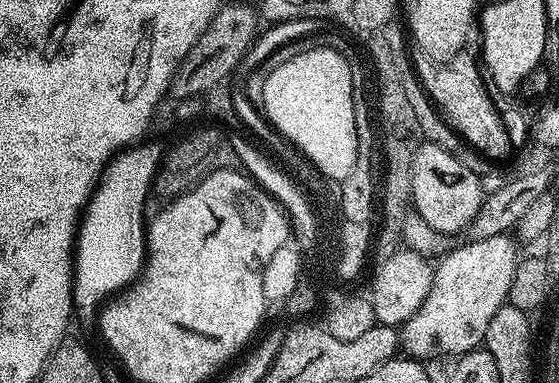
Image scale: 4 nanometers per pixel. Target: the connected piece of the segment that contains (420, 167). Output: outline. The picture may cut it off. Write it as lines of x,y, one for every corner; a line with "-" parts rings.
427,147
413,158
409,169
415,173
415,194
411,199
414,211
435,232
459,232
468,229
479,213
484,202
484,194
477,174
461,168
450,156
437,148

